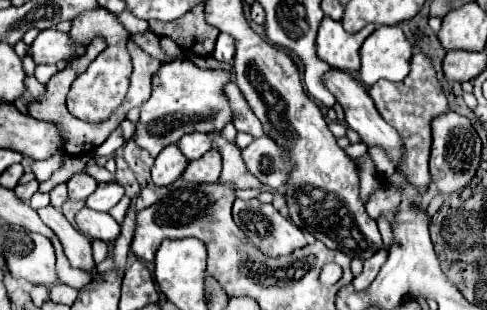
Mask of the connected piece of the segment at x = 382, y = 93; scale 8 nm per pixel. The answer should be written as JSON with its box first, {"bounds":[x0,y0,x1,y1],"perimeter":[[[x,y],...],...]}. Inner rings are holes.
{"bounds":[368,54,450,190],"perimeter":[[[416,54],[416,56],[412,56],[410,74],[402,82],[396,82],[396,84],[392,84],[388,80],[376,82],[374,86],[368,88],[368,94],[374,100],[382,118],[386,122],[390,122],[390,126],[394,126],[404,138],[402,172],[416,188],[420,188],[420,190],[428,188],[432,182],[430,170],[428,170],[430,148],[432,148],[432,120],[450,110],[446,94],[436,78],[436,70],[434,70],[432,62],[424,54]]]}

